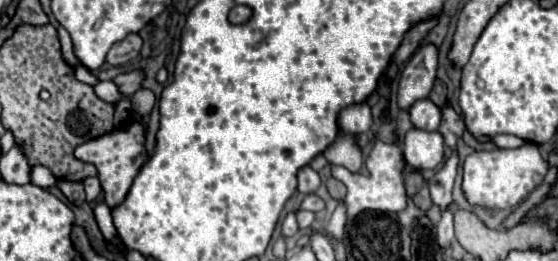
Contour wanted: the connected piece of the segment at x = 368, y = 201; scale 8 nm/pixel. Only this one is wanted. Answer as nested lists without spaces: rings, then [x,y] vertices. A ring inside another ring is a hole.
[[[377,142],[371,150],[371,168],[369,174],[351,174],[343,166],[333,166],[333,176],[341,180],[347,186],[347,194],[343,198],[345,208],[347,208],[347,220],[355,220],[361,212],[401,212],[407,208],[407,192],[403,184],[403,168],[405,168],[405,158],[403,158],[403,148],[397,144],[385,144]]]

